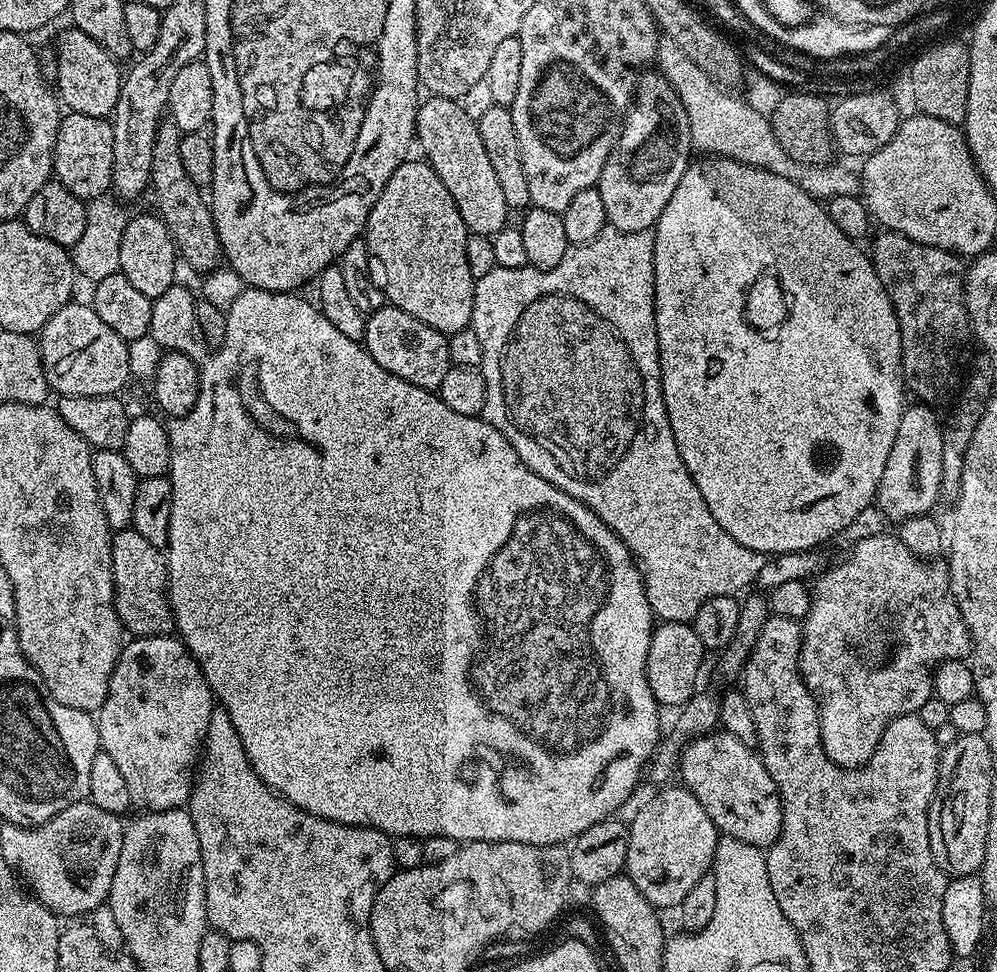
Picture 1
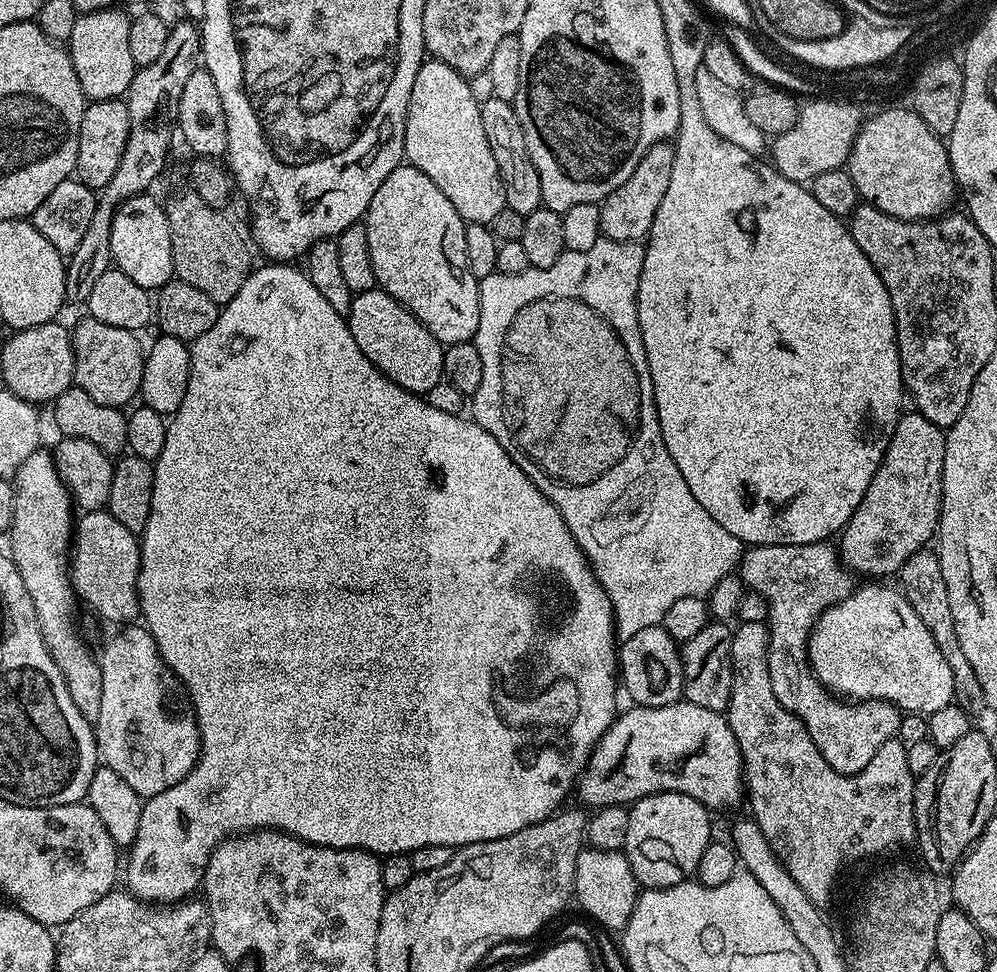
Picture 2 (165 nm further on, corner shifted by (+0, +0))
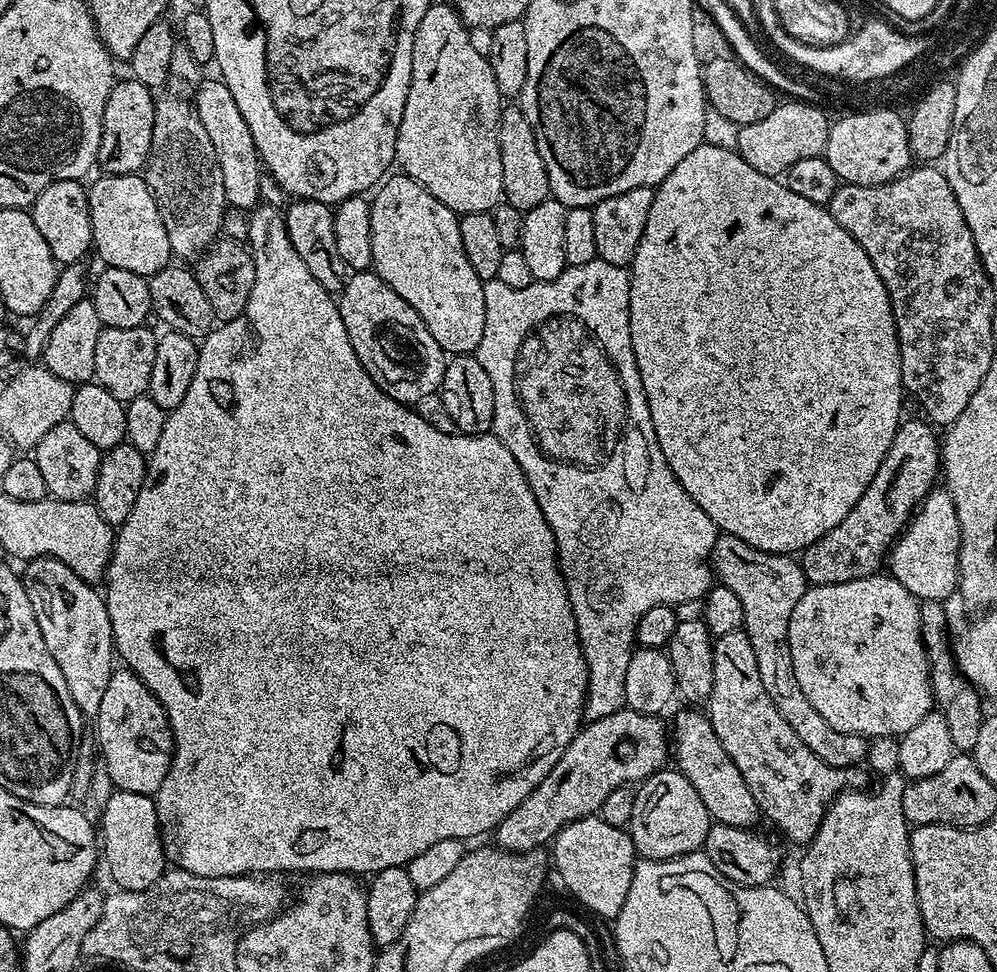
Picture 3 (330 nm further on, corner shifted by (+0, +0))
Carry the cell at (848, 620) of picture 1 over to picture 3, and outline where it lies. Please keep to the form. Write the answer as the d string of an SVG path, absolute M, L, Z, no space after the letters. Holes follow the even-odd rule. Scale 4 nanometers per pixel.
M720 534L714 542L710 567L715 579L734 590L734 595L741 600L743 629L750 638L750 646L754 646L754 659L758 662L762 686L766 686L766 694L770 694L774 706L778 706L782 718L790 722L794 734L798 734L798 738L802 738L802 742L806 742L806 746L810 746L810 750L830 766L854 768L863 765L868 758L869 741L858 734L834 730L834 726L830 726L830 722L810 706L806 694L802 694L802 686L798 686L798 678L794 678L788 649L788 623L806 587L799 559L783 552L763 552L751 548L742 542L742 538Z

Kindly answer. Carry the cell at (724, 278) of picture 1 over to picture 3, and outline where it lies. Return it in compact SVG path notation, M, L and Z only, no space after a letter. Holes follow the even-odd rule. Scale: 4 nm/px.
M699 144L655 189L654 206L650 206L642 242L630 265L630 342L638 362L642 390L646 390L650 422L654 422L658 446L662 446L662 454L666 454L674 478L678 478L682 490L710 514L723 535L742 538L742 542L763 552L799 554L818 542L818 538L830 534L830 530L854 510L858 498L866 494L866 486L870 486L874 474L878 474L878 466L882 466L882 458L886 458L886 450L890 450L890 442L894 442L894 434L902 423L900 407L906 401L906 393L896 323L886 286L882 286L874 262L870 262L866 250L834 222L825 205L794 194L777 177L758 174L750 162L730 148Z

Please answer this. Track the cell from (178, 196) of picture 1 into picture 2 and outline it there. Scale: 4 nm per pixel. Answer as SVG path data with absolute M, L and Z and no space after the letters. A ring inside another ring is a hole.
M191 190L180 192L166 200L170 226L170 250L175 279L195 286L218 305L226 305L247 282L254 270L249 241L227 220L224 212L214 210Z

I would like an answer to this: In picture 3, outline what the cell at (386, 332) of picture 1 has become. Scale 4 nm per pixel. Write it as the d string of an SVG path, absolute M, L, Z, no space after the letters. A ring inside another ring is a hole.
M375 271L352 272L346 286L338 293L338 303L342 314L342 326L346 326L346 334L350 334L350 346L354 346L354 354L358 354L358 362L374 378L374 382L390 394L399 404L415 406L426 394L437 394L440 391L442 374L446 363L446 354L434 342L434 334L426 330L426 322L418 318L418 314L398 294L394 294L391 286L377 276Z

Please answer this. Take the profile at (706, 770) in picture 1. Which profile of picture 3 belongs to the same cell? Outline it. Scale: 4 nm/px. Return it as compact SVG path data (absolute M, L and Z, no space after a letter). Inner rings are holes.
M625 706L619 712L606 714L606 718L585 723L576 737L566 746L562 758L554 762L550 774L534 786L526 798L494 830L495 843L503 848L505 852L534 852L541 846L547 845L556 836L561 828L565 828L570 822L578 818L597 815L600 807L614 790L625 786L636 786L653 776L654 773L661 771L664 764L670 760L670 732L664 729L663 719L660 716L647 716L641 712L633 712L631 708Z

